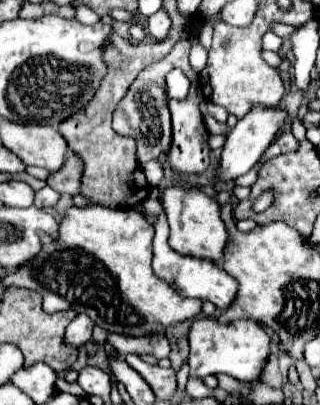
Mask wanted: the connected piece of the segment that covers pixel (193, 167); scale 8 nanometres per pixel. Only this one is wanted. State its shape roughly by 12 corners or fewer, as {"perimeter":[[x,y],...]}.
{"perimeter":[[192,85],[186,99],[168,97],[170,165],[200,173],[210,163],[208,131]]}

